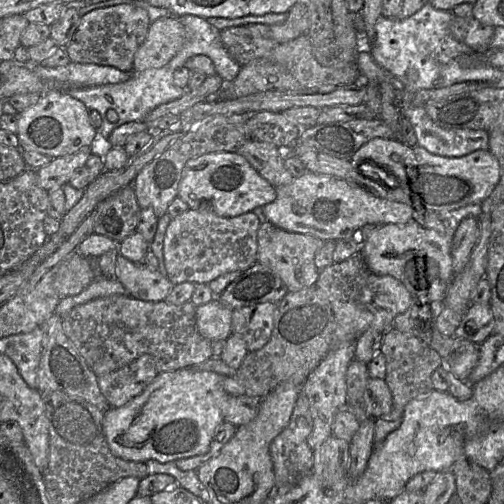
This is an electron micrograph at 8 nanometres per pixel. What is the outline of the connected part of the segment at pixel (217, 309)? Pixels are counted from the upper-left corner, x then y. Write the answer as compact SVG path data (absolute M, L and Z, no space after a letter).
M217 299L196 309L196 325L199 333L211 342L226 341L232 334L232 310Z

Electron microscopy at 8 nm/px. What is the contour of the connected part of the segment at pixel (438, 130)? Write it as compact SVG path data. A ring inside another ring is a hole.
M403 107L401 116L411 123L417 144L443 157L462 157L477 150L488 150L489 132L471 129L446 129L435 124L424 107Z

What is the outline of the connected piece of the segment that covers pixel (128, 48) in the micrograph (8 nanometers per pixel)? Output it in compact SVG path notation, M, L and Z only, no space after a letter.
M132 4L92 10L81 16L79 26L65 51L73 63L109 66L131 72L135 53L144 42L150 24L147 11Z

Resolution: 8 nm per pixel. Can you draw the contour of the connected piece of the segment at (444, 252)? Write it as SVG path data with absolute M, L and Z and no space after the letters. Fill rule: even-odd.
M416 222L385 224L371 228L360 256L366 268L376 275L389 275L400 281L415 302L442 308L454 279L451 236L425 228Z

